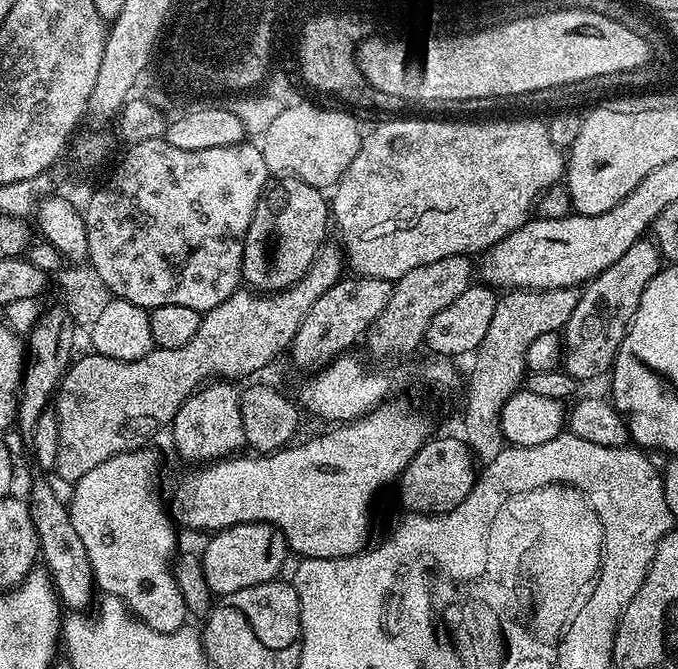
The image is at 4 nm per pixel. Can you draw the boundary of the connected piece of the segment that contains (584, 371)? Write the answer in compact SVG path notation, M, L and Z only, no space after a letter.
M641 238L614 262L606 270L602 270L593 280L583 285L578 306L574 306L574 314L570 314L570 322L562 329L562 368L569 372L578 382L592 380L611 369L612 363L616 361L618 350L622 346L622 338L638 310L638 302L642 302L642 294L646 294L646 286L658 275L662 267L660 249L656 247L651 239Z

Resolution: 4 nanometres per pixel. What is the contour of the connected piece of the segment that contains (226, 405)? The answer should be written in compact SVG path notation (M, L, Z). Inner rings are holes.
M224 378L213 379L207 384L201 384L193 396L182 402L170 425L172 444L182 459L211 462L239 453L245 447L246 430L243 429L240 409L242 392L232 384L235 383Z

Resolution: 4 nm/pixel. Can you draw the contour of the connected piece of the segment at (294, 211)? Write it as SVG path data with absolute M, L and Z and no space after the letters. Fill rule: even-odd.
M293 176L269 179L264 195L258 198L250 230L246 230L243 283L261 294L278 292L295 284L324 247L327 232L330 232L330 200L321 189Z

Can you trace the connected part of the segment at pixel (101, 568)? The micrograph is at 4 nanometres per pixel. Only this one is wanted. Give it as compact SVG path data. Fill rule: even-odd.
M152 446L106 458L71 485L72 501L66 507L74 531L86 546L97 589L120 598L146 626L170 632L185 627L190 613L174 575L177 529L156 489L159 472L160 456Z

